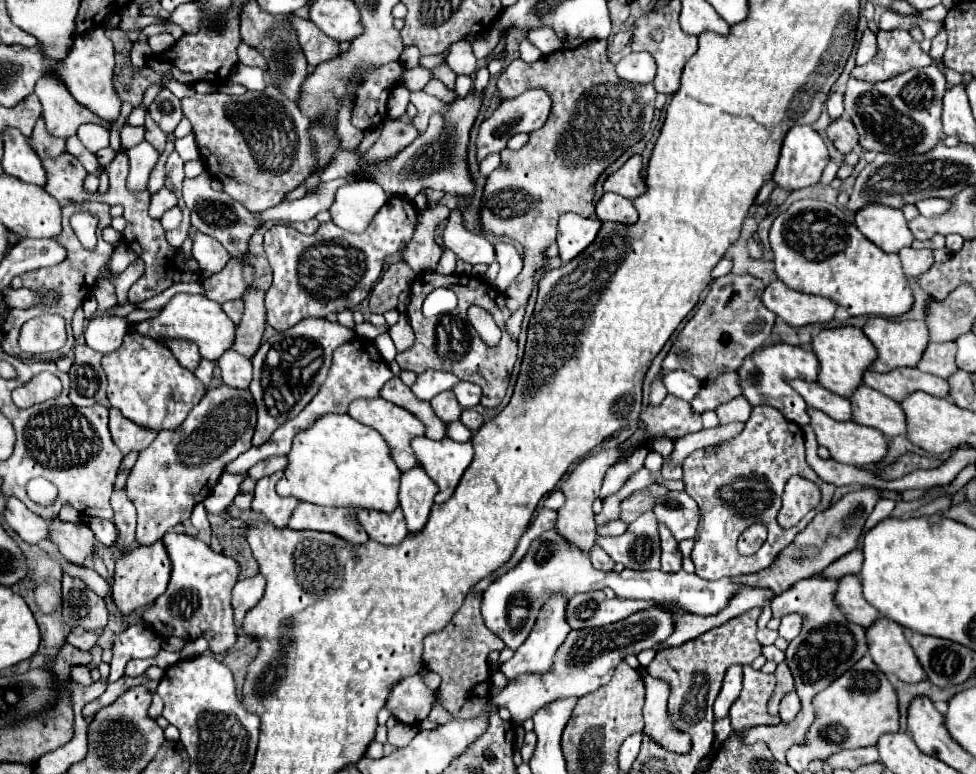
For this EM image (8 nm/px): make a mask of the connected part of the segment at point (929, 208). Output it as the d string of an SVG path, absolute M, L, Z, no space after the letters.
M930 198L930 200L918 202L916 208L922 216L936 216L936 214L944 214L950 208L950 202L942 198Z

